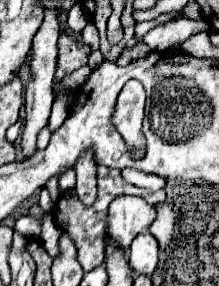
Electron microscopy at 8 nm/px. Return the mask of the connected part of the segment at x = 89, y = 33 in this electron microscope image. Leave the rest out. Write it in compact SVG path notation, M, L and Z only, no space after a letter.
M92 23L84 27L84 31L82 31L82 41L84 41L86 45L90 45L92 49L98 49L98 29L96 29Z

